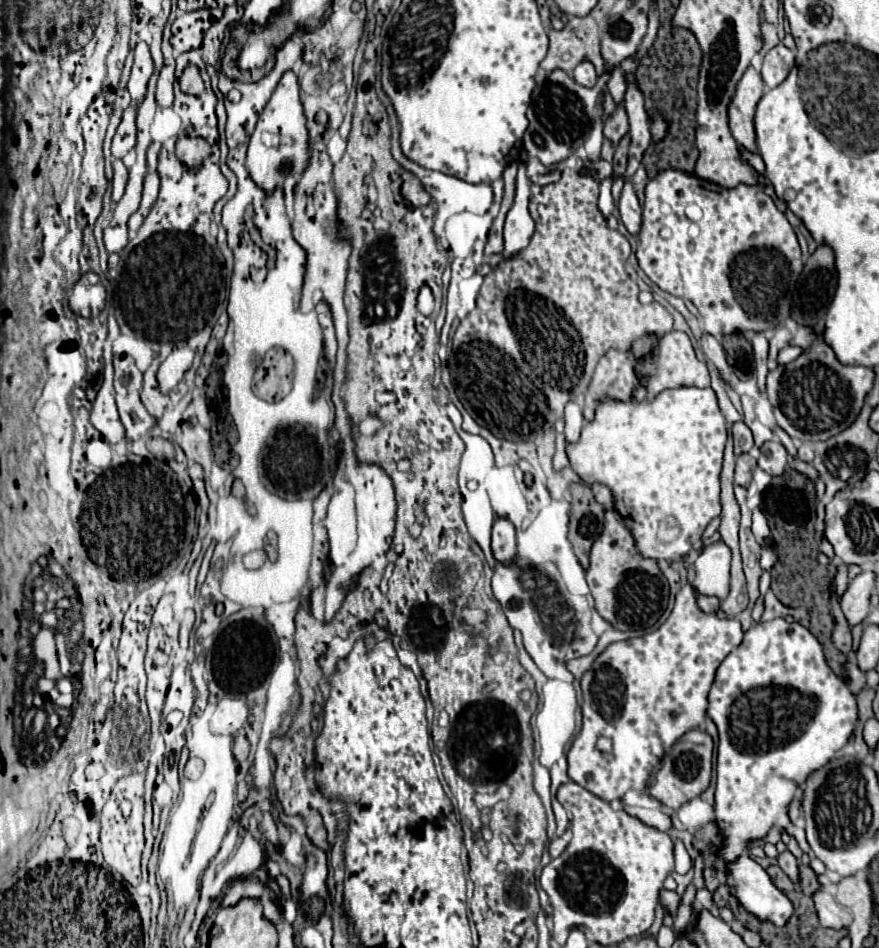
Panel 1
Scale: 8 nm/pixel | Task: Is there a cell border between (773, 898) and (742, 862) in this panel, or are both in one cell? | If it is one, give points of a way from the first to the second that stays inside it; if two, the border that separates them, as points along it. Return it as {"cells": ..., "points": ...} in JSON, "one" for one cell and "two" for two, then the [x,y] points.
{"cells":"one","points":[[752,883]]}

